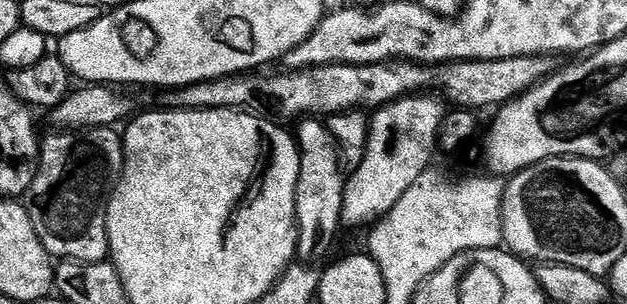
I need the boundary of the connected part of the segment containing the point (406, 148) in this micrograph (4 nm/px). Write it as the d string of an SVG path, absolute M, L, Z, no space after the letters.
M431 97L398 99L378 108L370 116L365 157L361 157L361 165L346 176L343 185L341 217L344 228L367 229L384 219L389 209L393 209L393 205L397 205L401 196L411 188L413 181L432 166L431 150L434 152L439 142L439 126L445 107L438 98L427 98Z

